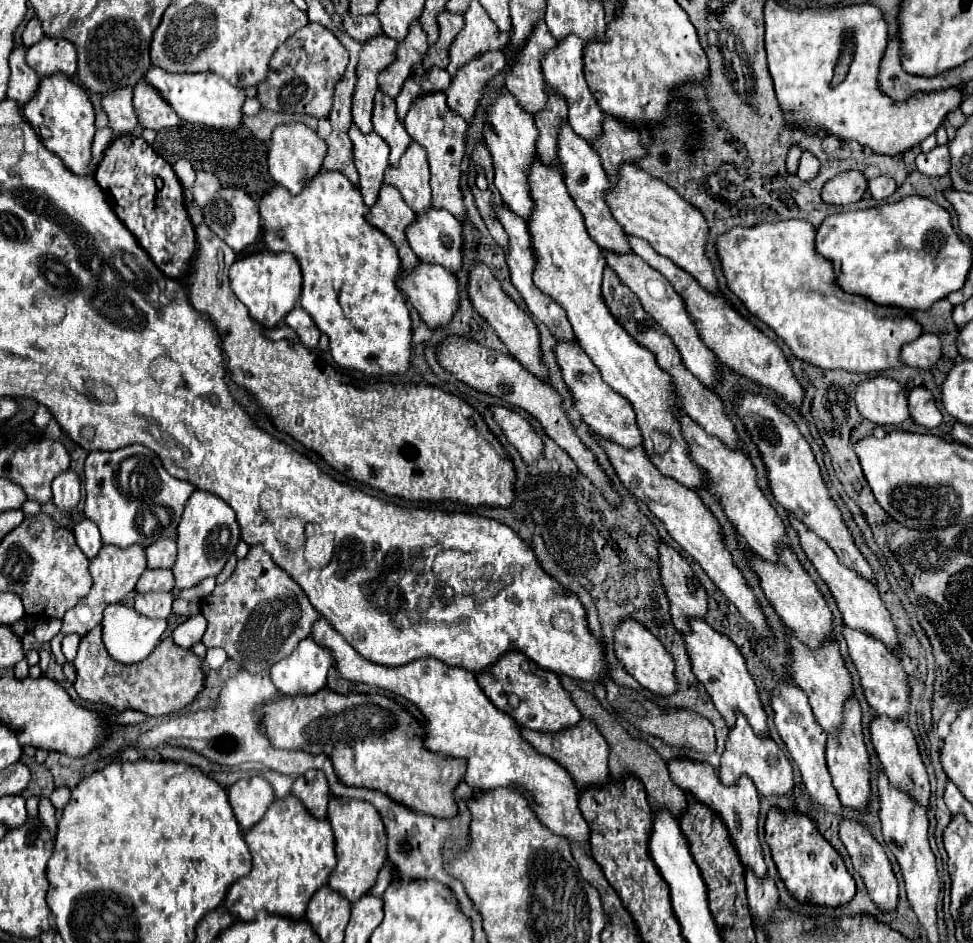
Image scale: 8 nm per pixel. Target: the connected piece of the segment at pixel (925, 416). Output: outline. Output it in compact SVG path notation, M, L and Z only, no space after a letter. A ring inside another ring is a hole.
M916 387L908 393L908 407L912 419L926 429L934 429L942 423L942 413L936 407L932 393L924 387Z

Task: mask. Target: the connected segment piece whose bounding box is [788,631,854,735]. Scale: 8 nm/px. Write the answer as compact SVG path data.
M788 631L788 633L790 633L790 643L792 643L792 655L790 655L790 663L788 663L792 679L808 695L820 727L828 735L838 735L838 731L842 729L846 701L854 699L852 675L846 667L844 659L840 657L840 651L836 645L826 645L820 653L814 653L814 651L808 651L804 647L804 643L800 643L792 631Z

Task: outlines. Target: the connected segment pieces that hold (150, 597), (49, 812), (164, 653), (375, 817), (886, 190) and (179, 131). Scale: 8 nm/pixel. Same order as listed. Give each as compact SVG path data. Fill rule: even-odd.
M136 593L134 609L150 619L166 619L172 611L172 593Z
M40 797L40 819L48 825L48 829L50 829L50 833L52 833L52 837L54 837L54 833L56 833L56 821L54 821L54 805L50 803L50 799L48 797Z
M98 625L80 639L78 657L74 659L74 689L80 695L80 699L90 705L104 705L114 711L134 709L146 715L166 715L184 709L202 691L206 677L204 665L206 663L202 657L198 657L190 649L178 647L172 637L162 639L156 645L156 651L152 651L152 655L142 663L116 663L102 643L102 627Z
M350 797L330 799L328 821L336 837L336 857L338 857L338 865L330 875L328 887L332 887L334 891L338 891L340 895L344 895L348 901L354 903L372 889L382 865L386 863L386 841L388 841L386 827L372 803Z
M880 175L880 177L876 177L876 179L872 179L872 181L868 183L868 191L870 191L870 195L872 195L874 199L886 199L886 197L890 197L896 189L898 189L896 181L894 181L892 177L888 177L888 175Z
M182 123L176 129L156 133L152 149L170 165L176 163L176 159L188 159L196 171L210 171L216 175L222 187L242 187L248 195L258 195L258 201L262 201L262 197L274 187L266 163L268 147L266 143L258 141L246 127L216 131L210 127L192 127Z

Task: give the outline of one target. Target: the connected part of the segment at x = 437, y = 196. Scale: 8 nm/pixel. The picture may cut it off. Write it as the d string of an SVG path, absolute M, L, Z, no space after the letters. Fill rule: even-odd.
M432 93L426 97L420 97L406 117L406 131L408 135L426 149L428 163L430 163L430 187L432 187L432 205L436 209L446 209L452 213L458 221L464 221L468 217L462 189L460 189L460 165L466 153L466 131L468 123L456 115L446 101L444 93Z

